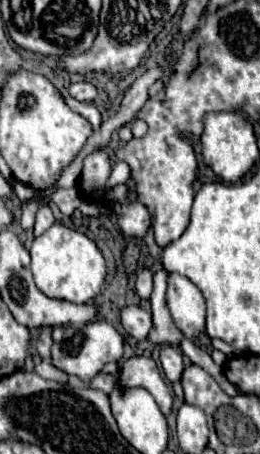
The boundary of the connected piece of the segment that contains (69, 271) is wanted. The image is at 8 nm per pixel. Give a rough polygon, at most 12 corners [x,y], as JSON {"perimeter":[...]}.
{"perimeter":[[54,223],[34,239],[44,295],[90,303],[106,261],[86,235]]}

